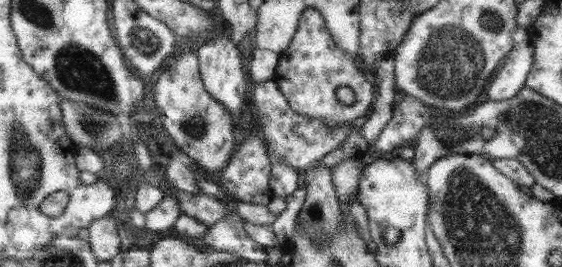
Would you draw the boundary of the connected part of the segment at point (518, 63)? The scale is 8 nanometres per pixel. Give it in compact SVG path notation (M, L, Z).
M522 29L515 31L514 47L507 53L501 67L490 79L483 99L489 101L506 101L512 99L525 86L530 68L533 64L534 46L527 33Z

